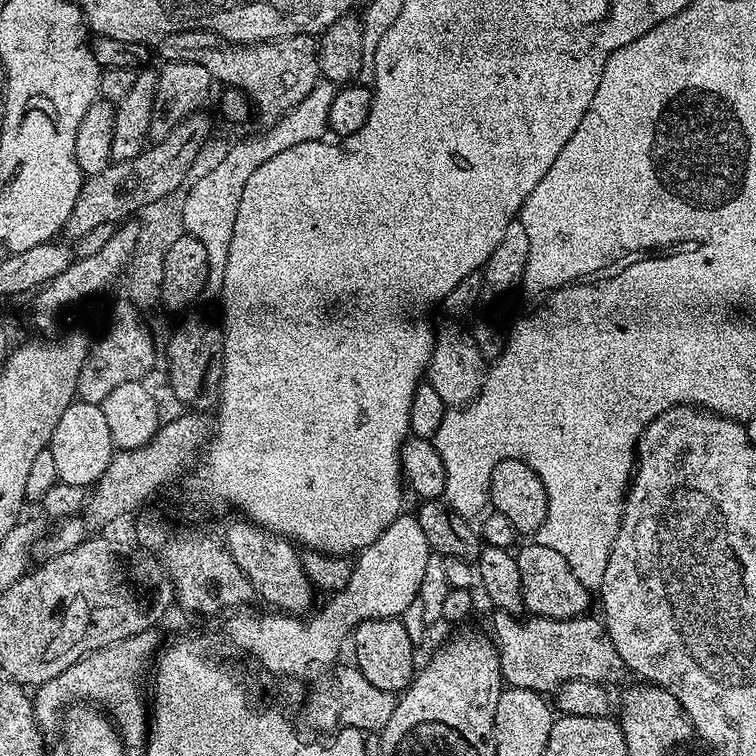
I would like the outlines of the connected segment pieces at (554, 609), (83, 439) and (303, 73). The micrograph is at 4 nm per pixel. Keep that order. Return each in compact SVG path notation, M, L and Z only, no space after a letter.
M535 542L525 544L528 545L521 552L515 553L524 608L531 615L545 616L551 620L569 620L585 615L589 611L588 603L591 600L593 603L594 596L589 588L578 582L578 578L574 578L574 570L566 566L566 558L562 558L558 550L550 550L550 546L542 546Z
M81 399L66 406L47 448L53 451L58 481L84 489L95 486L98 478L106 474L106 466L110 466L114 455L110 425L106 423L103 407Z
M207 28L175 32L159 41L161 61L190 62L202 66L213 81L241 88L252 99L253 109L264 122L275 122L298 106L321 79L318 40L315 36L284 36L261 44L236 44Z

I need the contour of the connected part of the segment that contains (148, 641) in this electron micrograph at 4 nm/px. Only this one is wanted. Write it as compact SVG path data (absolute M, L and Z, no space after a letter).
M156 628L142 630L142 634L134 634L130 638L122 638L122 642L114 642L102 650L92 652L86 658L74 662L70 670L58 674L58 678L50 678L50 682L39 685L34 692L34 703L36 706L36 717L40 723L40 729L45 734L52 732L59 733L62 728L62 718L60 722L60 711L67 706L68 700L82 700L78 702L88 702L84 700L97 700L99 707L110 717L113 725L120 733L120 739L124 741L125 749L130 753L139 753L145 747L148 730L150 727L150 708L146 703L146 677L154 664L154 657L161 651L159 631Z

